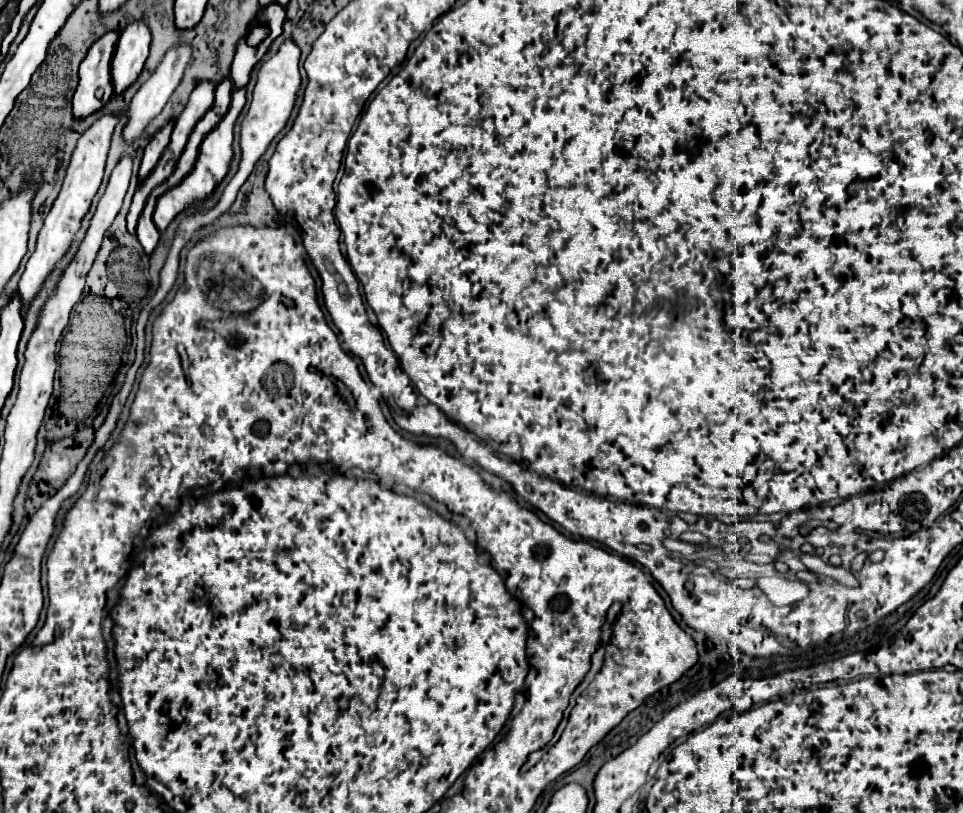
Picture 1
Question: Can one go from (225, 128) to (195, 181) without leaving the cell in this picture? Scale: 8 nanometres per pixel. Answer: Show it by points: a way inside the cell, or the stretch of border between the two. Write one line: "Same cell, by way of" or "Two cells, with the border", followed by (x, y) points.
Same cell, by way of (208, 161), (201, 168)

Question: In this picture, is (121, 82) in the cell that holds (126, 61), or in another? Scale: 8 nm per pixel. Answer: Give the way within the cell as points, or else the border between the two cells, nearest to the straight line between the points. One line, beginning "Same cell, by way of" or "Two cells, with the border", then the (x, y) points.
Same cell, by way of (125, 72)

